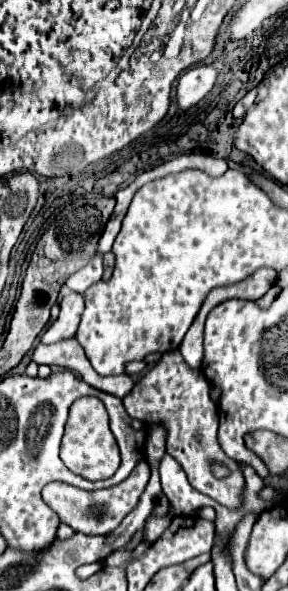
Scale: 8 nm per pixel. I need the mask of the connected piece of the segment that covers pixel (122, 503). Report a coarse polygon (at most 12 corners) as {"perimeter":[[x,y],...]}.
{"perimeter":[[149,463],[127,481],[81,491],[53,481],[43,501],[61,523],[109,535],[137,507]]}

